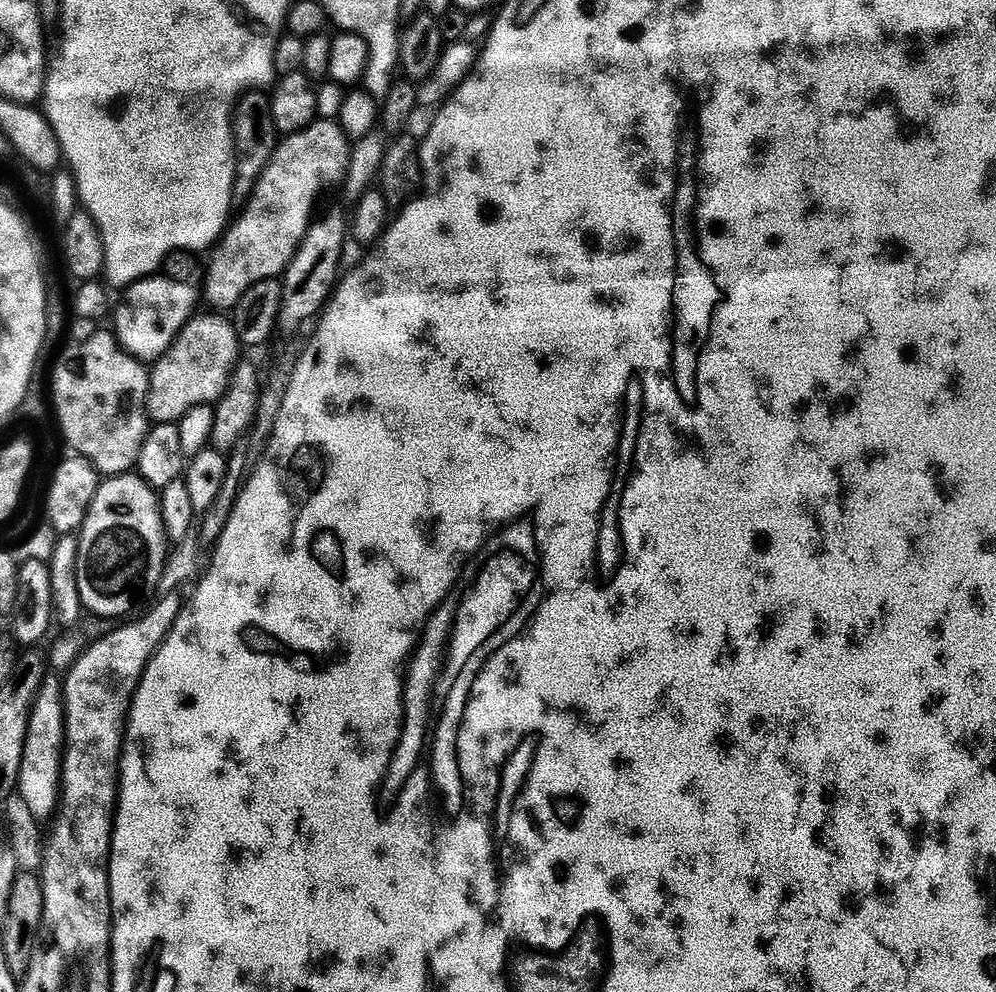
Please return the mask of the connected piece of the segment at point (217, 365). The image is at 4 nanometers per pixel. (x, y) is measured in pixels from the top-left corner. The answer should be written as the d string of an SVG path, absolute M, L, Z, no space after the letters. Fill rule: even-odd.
M224 314L200 315L193 315L172 345L151 365L146 412L156 424L179 422L192 408L215 405L232 383L242 353L236 325Z

